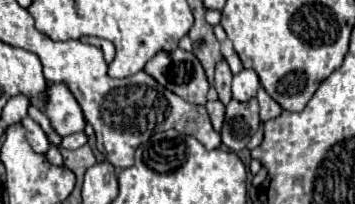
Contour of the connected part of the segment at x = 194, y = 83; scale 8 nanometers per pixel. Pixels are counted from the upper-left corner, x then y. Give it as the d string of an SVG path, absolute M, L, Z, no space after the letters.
M176 49L174 53L158 53L146 63L144 71L184 101L206 105L208 81L200 61L190 51Z

